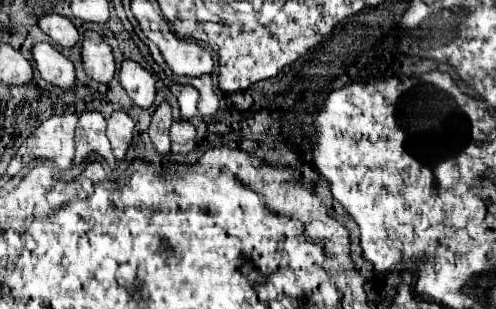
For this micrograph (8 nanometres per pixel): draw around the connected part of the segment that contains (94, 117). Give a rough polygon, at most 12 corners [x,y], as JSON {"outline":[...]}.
{"outline":[[84,111],[76,127],[74,165],[98,153],[116,169],[106,119]]}

